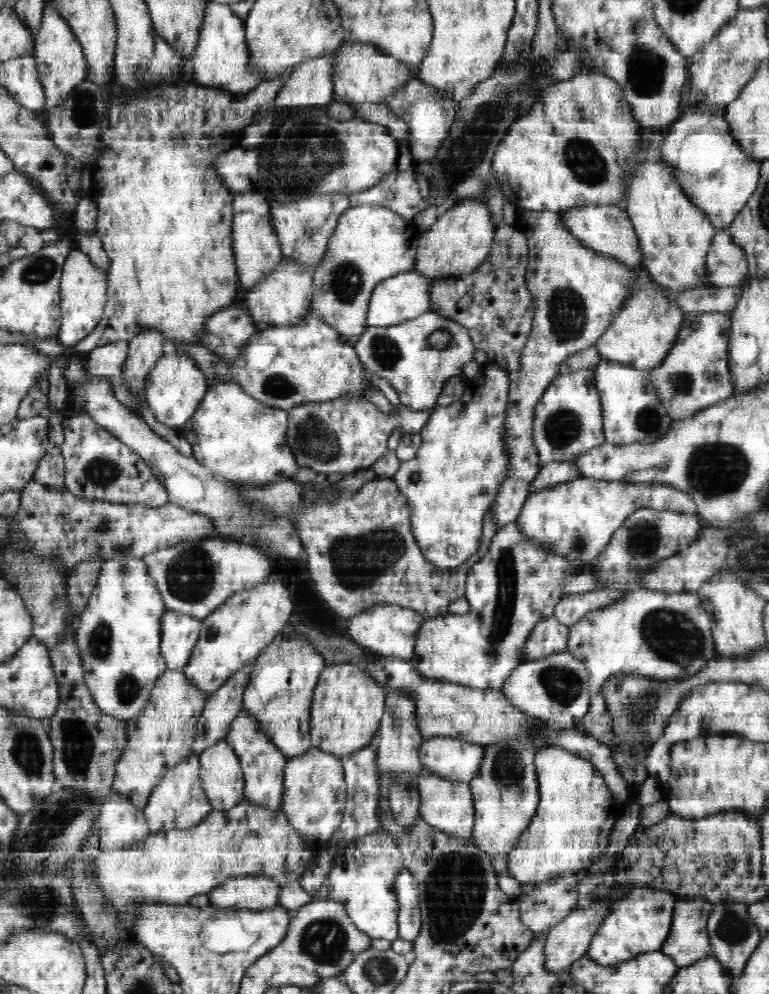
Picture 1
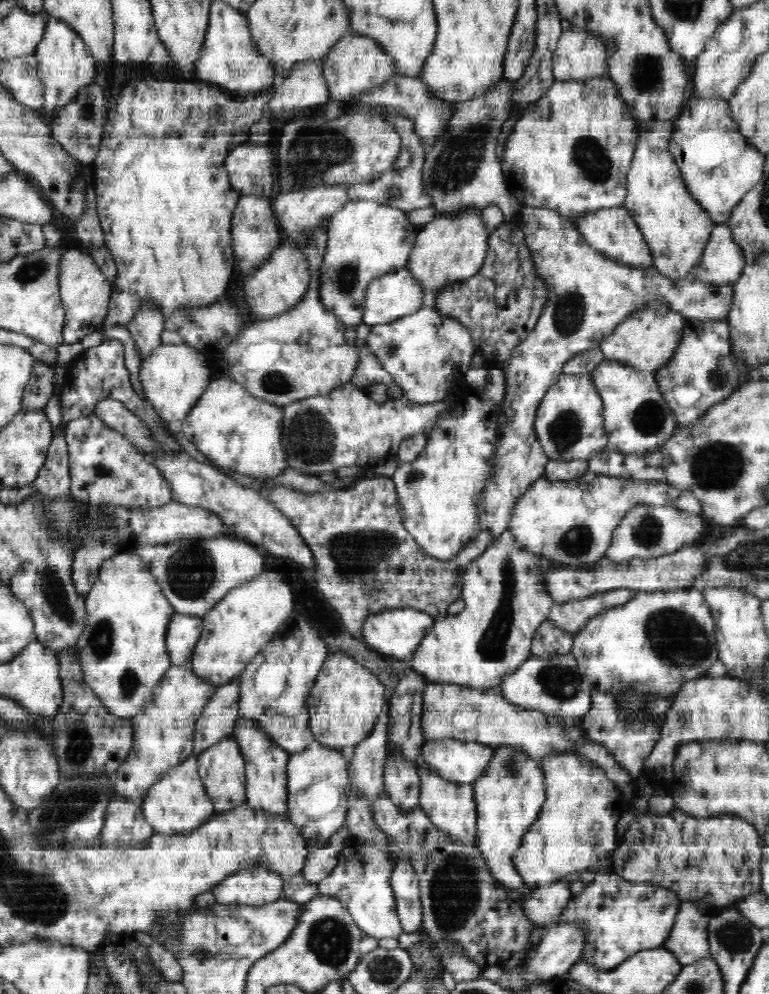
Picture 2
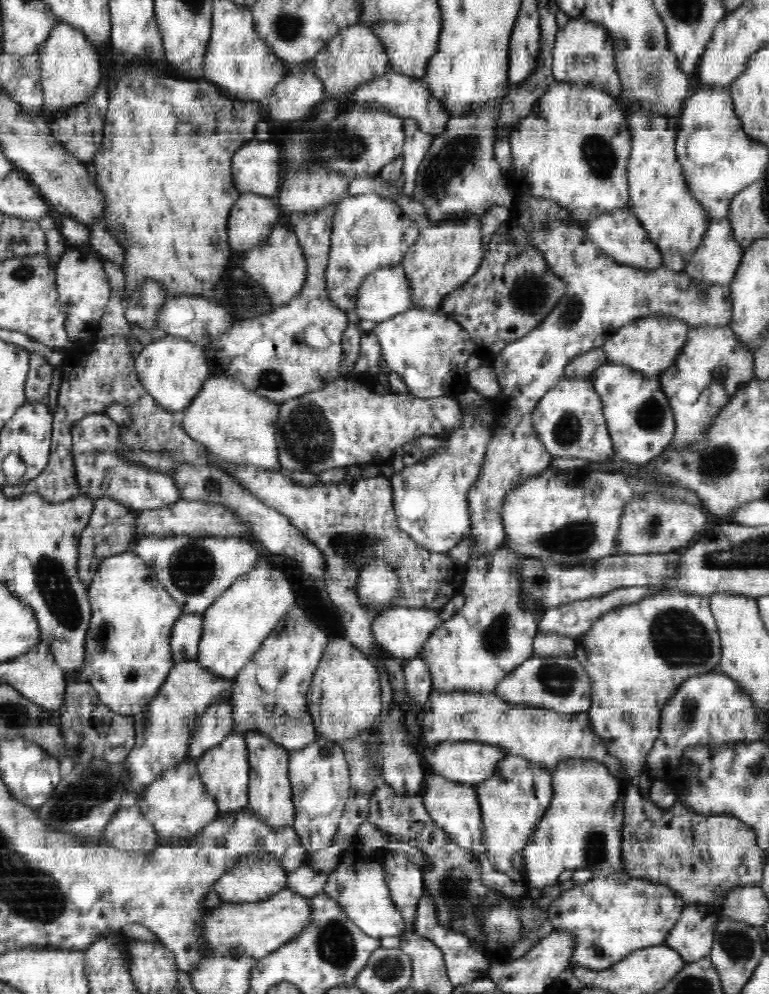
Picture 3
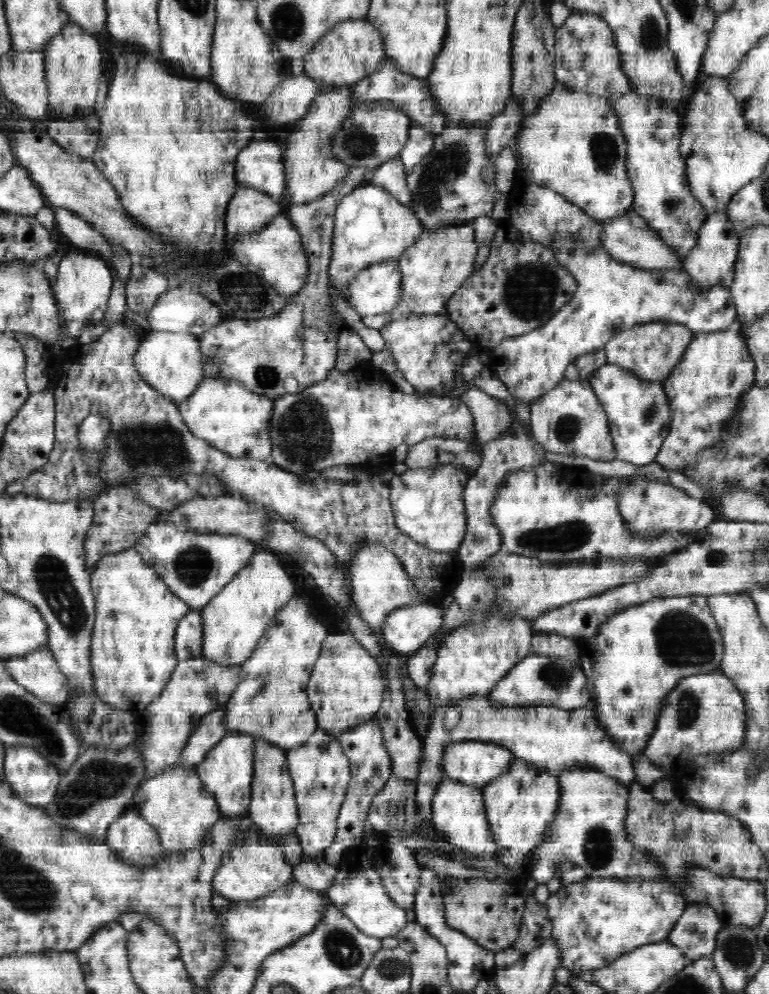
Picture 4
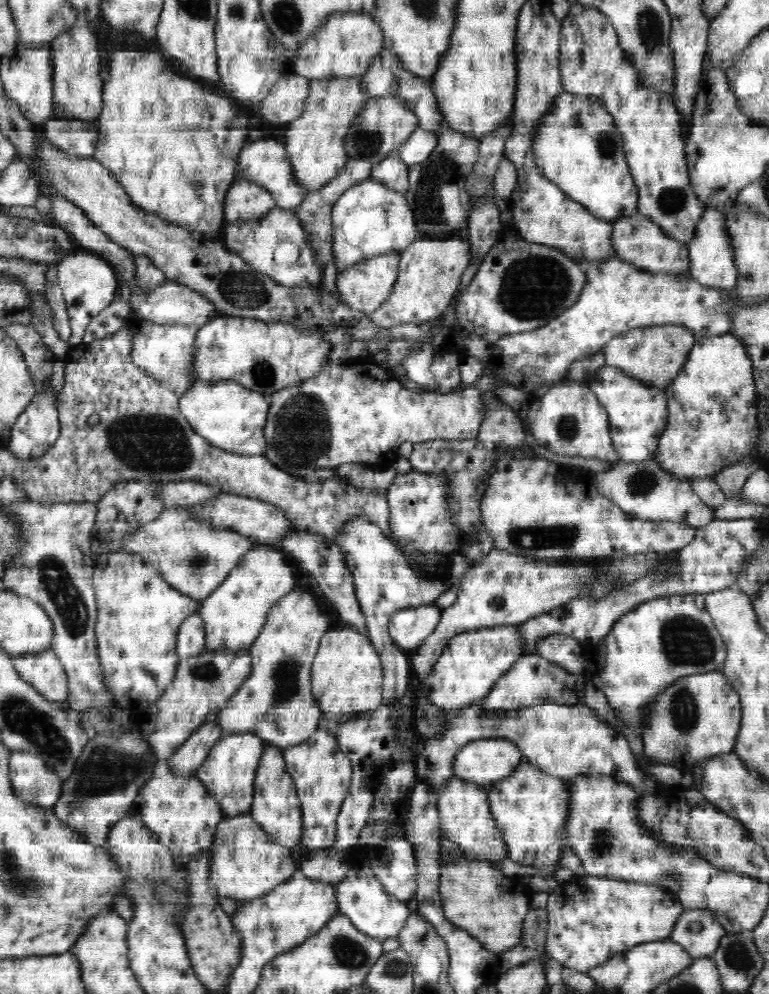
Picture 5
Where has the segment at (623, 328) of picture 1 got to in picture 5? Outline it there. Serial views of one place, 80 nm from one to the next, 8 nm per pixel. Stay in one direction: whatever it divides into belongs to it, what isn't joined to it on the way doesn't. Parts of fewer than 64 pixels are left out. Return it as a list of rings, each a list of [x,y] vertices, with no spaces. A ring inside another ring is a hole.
[[[646,327],[610,339],[603,348],[606,365],[618,367],[647,386],[666,390],[682,370],[695,346],[696,338],[683,327]]]

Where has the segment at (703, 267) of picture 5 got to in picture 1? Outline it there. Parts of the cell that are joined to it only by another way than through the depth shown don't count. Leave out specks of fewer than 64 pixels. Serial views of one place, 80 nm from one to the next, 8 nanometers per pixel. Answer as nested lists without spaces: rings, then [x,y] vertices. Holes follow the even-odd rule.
[[[718,229],[713,236],[712,244],[709,245],[709,252],[705,260],[706,276],[704,276],[704,280],[718,287],[740,287],[742,282],[750,276],[747,269],[746,253],[732,240],[728,229]]]

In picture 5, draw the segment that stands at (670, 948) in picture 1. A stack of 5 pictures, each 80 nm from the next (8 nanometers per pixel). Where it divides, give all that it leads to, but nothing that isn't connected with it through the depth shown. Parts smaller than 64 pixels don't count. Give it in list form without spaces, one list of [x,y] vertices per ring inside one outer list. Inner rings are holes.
[[[684,910],[668,938],[683,945],[694,959],[699,959],[711,955],[724,935],[725,928],[713,918],[711,912]]]

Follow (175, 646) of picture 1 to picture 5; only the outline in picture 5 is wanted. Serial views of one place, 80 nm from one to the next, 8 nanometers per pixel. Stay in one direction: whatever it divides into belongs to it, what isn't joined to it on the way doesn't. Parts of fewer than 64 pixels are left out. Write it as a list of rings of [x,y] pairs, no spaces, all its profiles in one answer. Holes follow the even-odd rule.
[[[199,612],[192,613],[180,625],[177,635],[177,653],[180,659],[196,656],[206,650],[207,636],[204,619]]]

